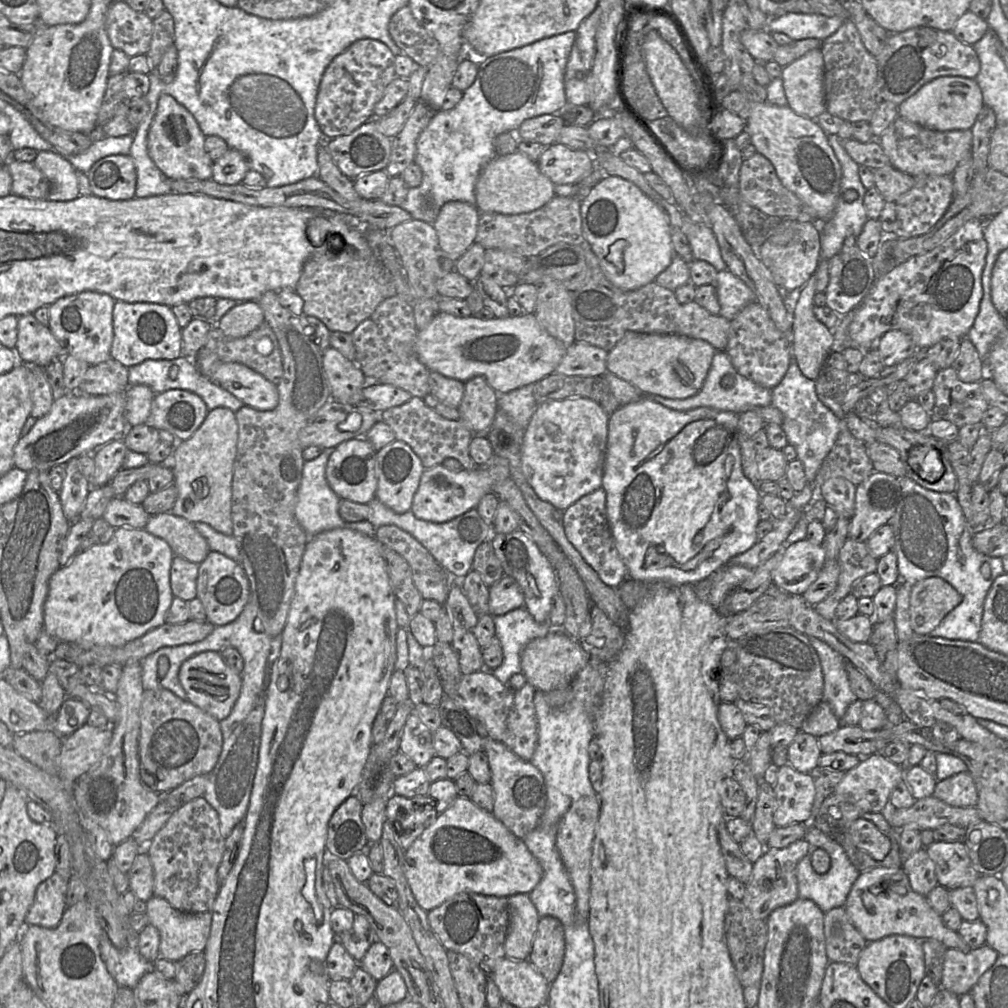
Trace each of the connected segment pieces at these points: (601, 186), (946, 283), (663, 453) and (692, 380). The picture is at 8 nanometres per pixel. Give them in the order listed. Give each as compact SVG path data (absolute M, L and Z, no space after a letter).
M618 176L598 182L585 198L581 198L582 231L599 260L607 279L624 291L632 291L655 281L672 261L674 250L668 216L634 183Z
M970 219L934 249L911 257L879 276L855 309L849 325L851 345L869 350L889 330L907 333L919 350L946 338L965 338L983 297L982 273L987 256L983 231L982 219Z
M642 396L635 402L621 406L609 418L602 488L606 492L608 522L616 549L626 567L627 578L644 583L696 584L727 565L731 558L746 552L756 544L758 541L756 528L760 522L758 505L761 493L759 486L752 483L742 470L738 427L739 414L710 407L677 411L664 407L647 396Z
M628 331L608 352L606 365L609 372L632 384L642 394L686 399L702 388L715 353L715 348L701 339Z

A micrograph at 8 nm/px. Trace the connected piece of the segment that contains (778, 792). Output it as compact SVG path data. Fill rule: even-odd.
M788 763L778 769L773 789L776 796L773 817L776 827L811 822L815 786L810 773L798 772Z

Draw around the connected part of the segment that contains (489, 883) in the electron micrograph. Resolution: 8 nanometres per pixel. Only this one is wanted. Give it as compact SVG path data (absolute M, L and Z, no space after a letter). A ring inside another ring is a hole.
M460 796L413 842L404 858L404 873L413 896L426 912L465 892L497 897L529 894L543 876L542 866L523 839L516 837L493 813L481 809L470 798Z

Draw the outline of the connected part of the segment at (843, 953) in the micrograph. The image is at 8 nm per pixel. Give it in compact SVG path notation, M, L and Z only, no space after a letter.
M845 907L833 908L825 913L824 935L830 962L856 965L869 943L851 922Z

